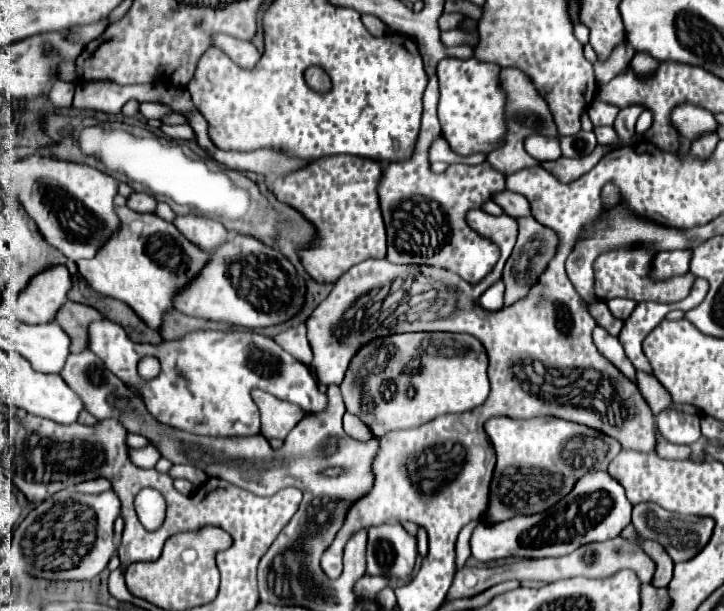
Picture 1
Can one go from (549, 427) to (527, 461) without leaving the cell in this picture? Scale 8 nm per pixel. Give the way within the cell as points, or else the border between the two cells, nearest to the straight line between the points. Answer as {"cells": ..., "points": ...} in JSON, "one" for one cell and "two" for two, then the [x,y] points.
{"cells":"one","points":[[534,444]]}

